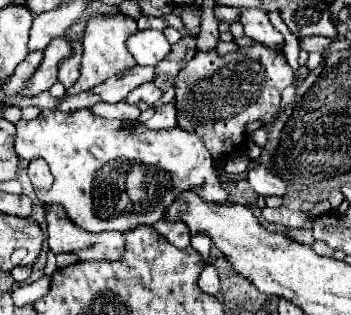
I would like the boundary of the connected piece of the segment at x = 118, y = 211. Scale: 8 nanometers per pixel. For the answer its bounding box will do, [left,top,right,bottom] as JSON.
[16,109,230,233]

